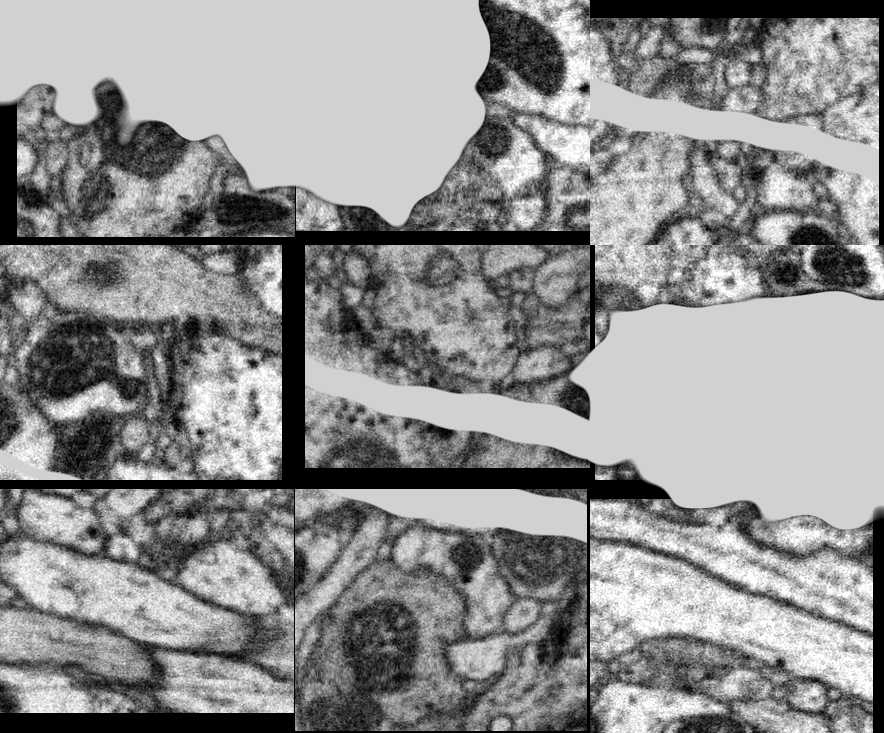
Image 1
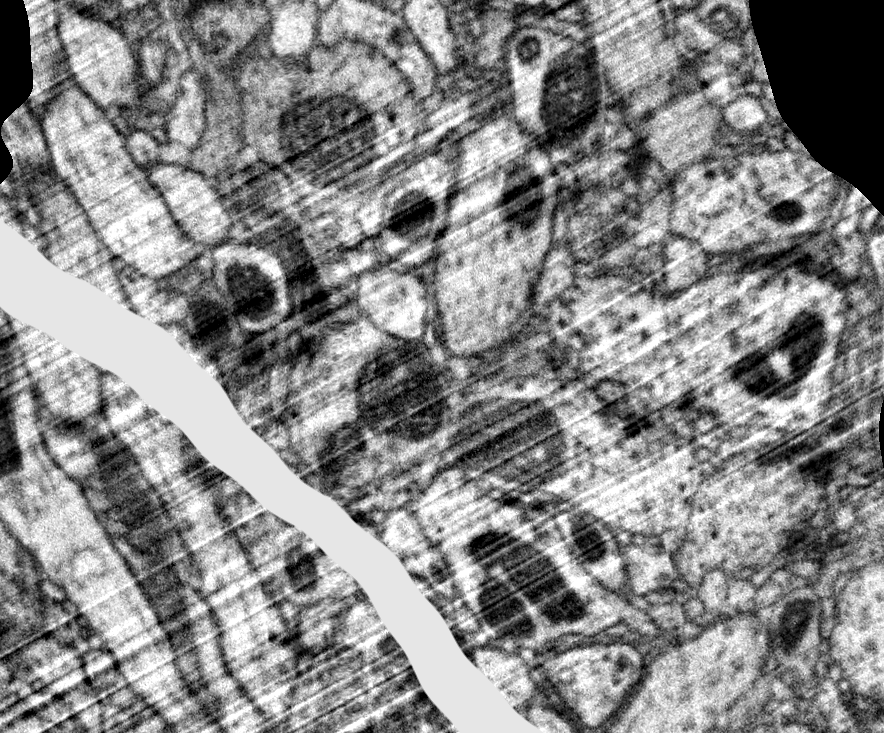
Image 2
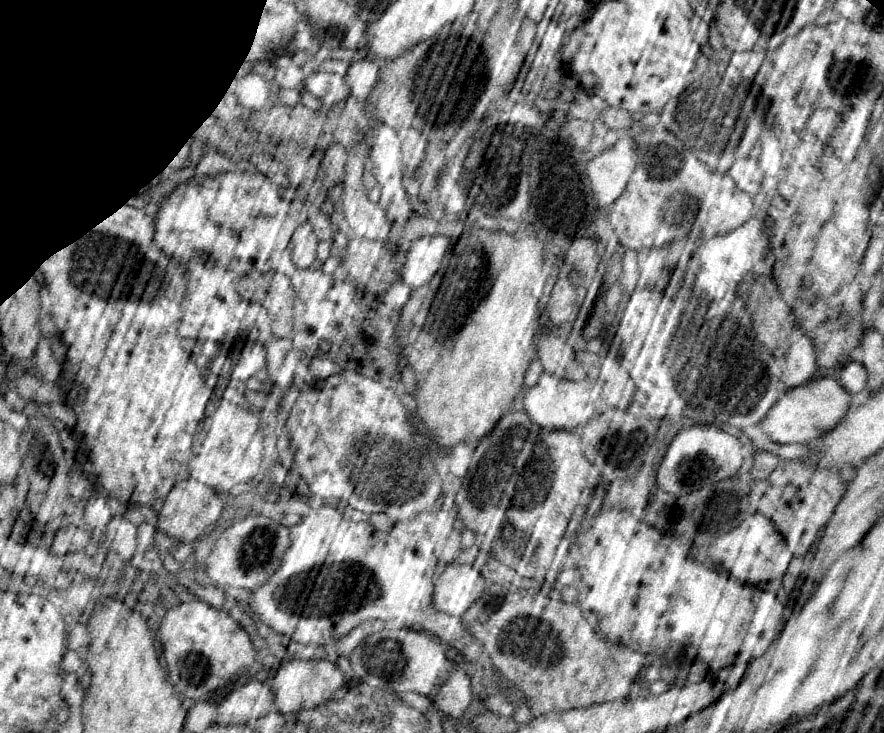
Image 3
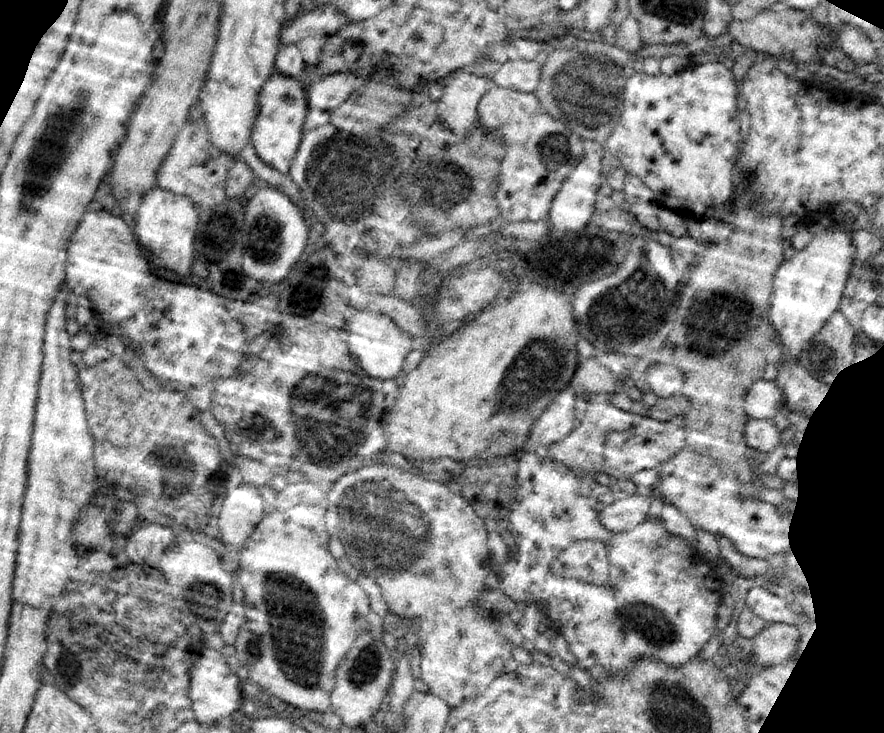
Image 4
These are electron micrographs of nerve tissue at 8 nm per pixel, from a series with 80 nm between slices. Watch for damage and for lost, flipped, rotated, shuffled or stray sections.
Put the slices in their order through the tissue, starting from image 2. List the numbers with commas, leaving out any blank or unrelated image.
2, 1, 4, 3

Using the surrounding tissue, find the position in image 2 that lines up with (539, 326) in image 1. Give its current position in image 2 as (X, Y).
(602, 252)

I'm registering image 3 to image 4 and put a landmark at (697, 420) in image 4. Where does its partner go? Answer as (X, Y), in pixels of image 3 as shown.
(365, 139)

